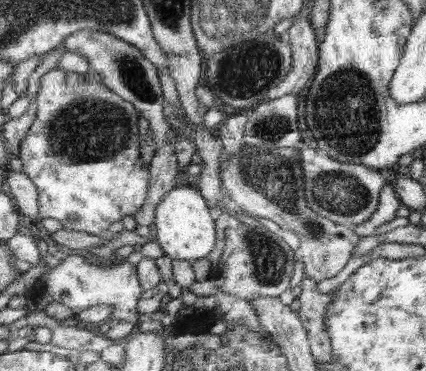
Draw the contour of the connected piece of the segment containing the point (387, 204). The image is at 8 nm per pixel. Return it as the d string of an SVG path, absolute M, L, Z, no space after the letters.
M392 186L383 188L381 191L380 203L377 211L365 223L354 228L355 233L361 237L373 236L379 227L383 227L385 223L391 223L397 217L397 211L401 207L401 199L397 195L397 191Z

